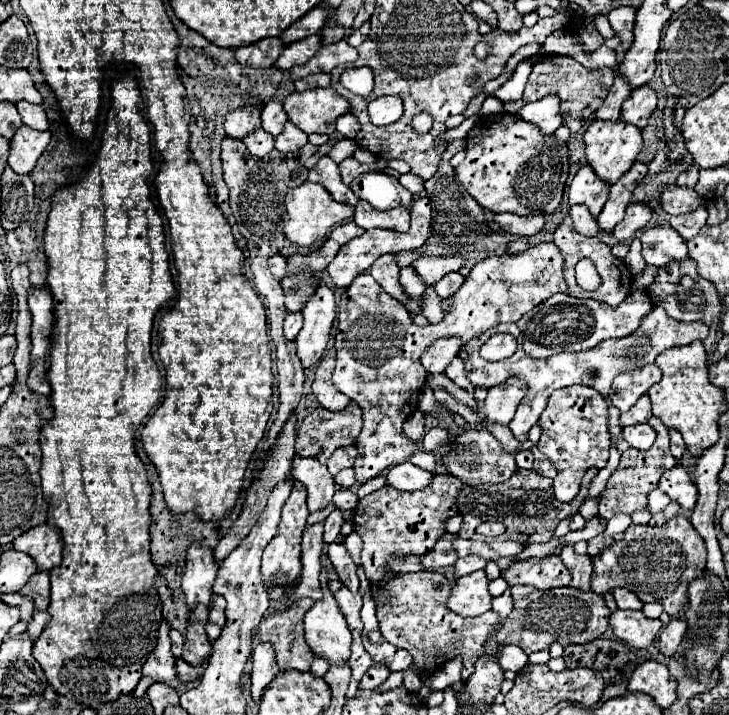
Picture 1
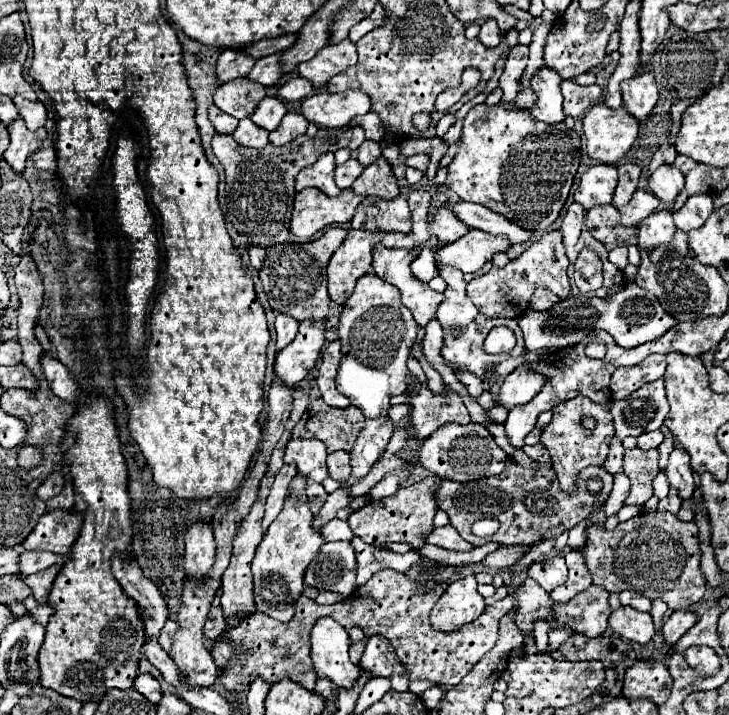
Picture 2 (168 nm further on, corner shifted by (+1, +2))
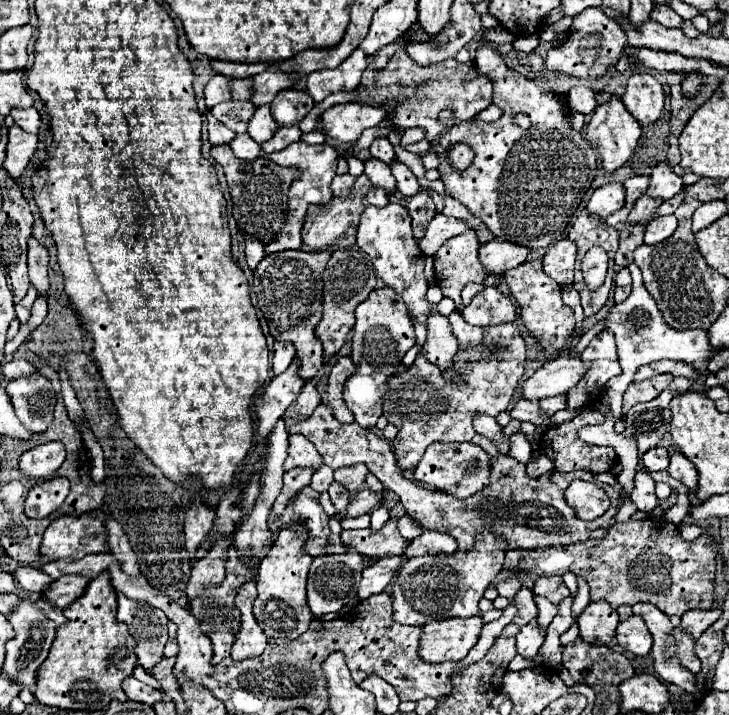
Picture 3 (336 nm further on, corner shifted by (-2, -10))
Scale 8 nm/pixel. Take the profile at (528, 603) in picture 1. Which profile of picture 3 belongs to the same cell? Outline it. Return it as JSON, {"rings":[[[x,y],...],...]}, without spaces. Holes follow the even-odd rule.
{"rings":[[[606,600],[590,602],[578,616],[580,638],[592,646],[604,646],[614,638],[618,622],[618,612]]]}

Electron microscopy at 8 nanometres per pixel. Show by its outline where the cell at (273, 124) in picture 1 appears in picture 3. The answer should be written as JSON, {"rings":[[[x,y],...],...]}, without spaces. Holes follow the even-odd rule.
{"rings":[[[260,106],[256,110],[256,114],[250,118],[248,122],[248,134],[258,142],[264,144],[272,138],[272,134],[276,132],[276,128],[280,128],[280,124],[276,124],[276,120],[270,114],[270,106]]]}

